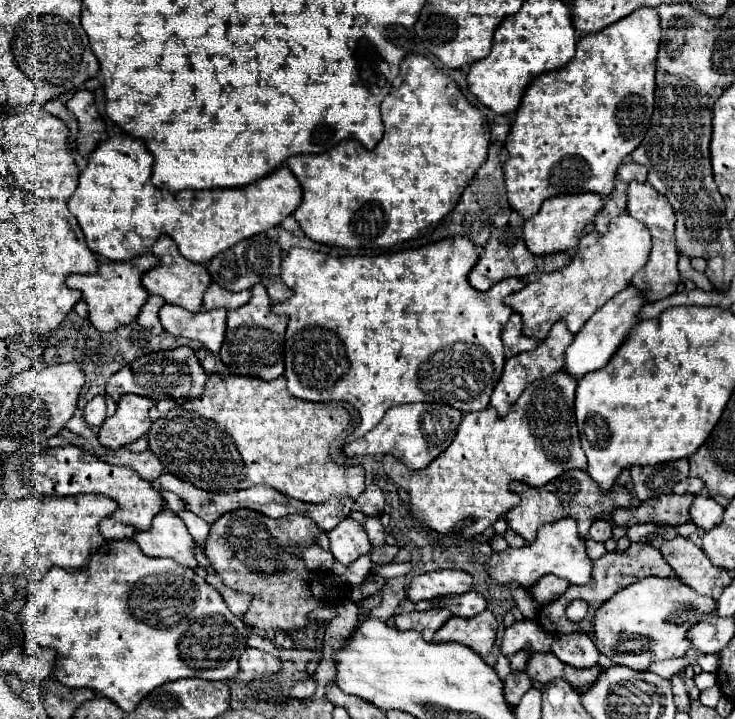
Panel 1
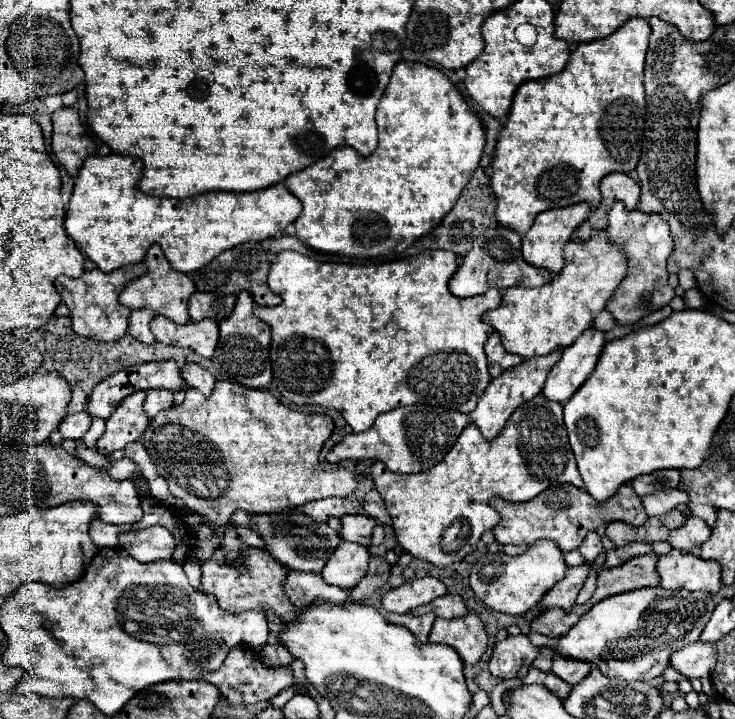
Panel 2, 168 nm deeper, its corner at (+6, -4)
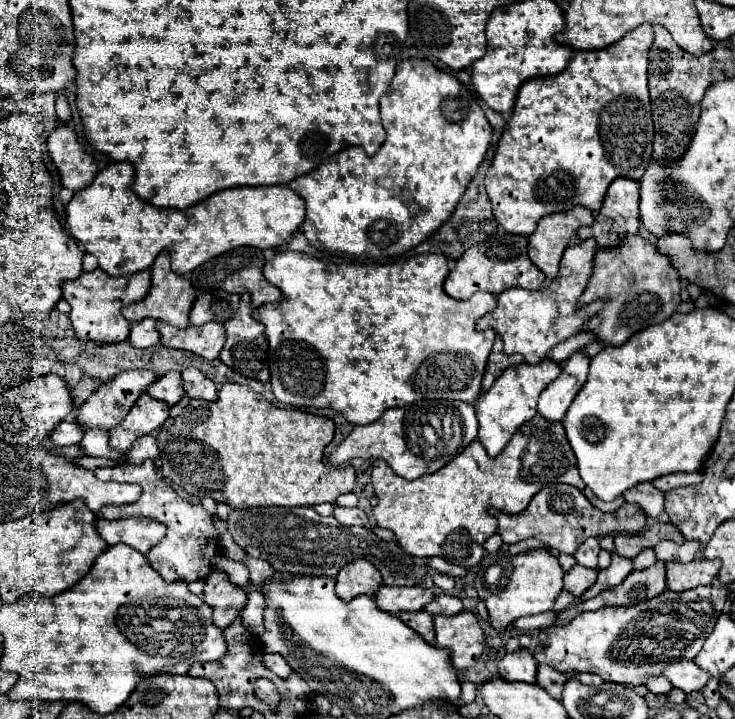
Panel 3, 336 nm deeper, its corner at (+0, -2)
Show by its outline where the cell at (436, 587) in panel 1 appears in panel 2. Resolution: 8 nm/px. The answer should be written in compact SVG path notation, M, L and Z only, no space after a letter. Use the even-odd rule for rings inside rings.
M425 576L425 578L411 578L409 582L401 584L399 588L385 592L381 602L387 612L405 614L405 612L409 612L421 604L429 604L431 600L445 596L445 594L447 594L447 586L439 578Z

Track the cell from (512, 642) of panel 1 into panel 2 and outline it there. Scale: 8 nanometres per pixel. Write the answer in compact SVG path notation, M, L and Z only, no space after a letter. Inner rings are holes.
M525 634L507 636L495 644L493 656L489 660L489 670L501 680L517 678L517 670L523 664L531 664L541 654L541 648L533 646Z

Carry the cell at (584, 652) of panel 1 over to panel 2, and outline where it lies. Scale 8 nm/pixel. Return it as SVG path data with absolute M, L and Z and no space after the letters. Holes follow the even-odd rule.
M553 656L553 674L557 674L559 678L563 678L567 684L577 684L579 680L583 680L583 676L591 670L591 664L585 664L583 660L565 660L565 656Z

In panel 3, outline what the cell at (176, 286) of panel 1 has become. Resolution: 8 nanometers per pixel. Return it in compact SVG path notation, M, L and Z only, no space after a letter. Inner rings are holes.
M163 250L151 266L151 290L149 290L149 294L145 296L145 300L125 306L121 310L121 314L131 322L143 320L143 318L153 318L153 320L161 320L161 322L167 322L167 324L177 326L177 328L187 328L189 326L189 310L191 310L193 302L195 302L195 288L191 286L189 280L185 280L183 276L175 274L169 268L169 252Z

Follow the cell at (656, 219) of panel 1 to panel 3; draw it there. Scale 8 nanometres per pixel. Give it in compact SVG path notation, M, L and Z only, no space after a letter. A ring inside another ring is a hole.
M639 234L627 238L617 248L597 250L593 274L589 286L581 294L579 308L599 298L605 298L607 304L603 306L603 310L591 316L585 326L581 326L581 332L595 334L595 338L601 340L605 346L621 346L635 332L671 318L681 302L679 290L681 278L671 266L669 258L659 254L659 250Z

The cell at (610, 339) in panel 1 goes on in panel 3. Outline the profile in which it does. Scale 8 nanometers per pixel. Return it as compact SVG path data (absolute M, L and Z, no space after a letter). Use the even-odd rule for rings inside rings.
M575 352L565 364L557 380L553 380L539 396L537 414L547 422L563 422L563 416L577 392L585 384L589 370L589 358L583 352Z

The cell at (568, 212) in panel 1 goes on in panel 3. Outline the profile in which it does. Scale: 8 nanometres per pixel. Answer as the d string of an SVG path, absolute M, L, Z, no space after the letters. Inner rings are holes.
M575 206L569 212L549 214L537 224L537 230L529 236L529 258L545 274L543 286L549 286L557 278L559 260L569 246L571 236L581 226L591 226L593 220L591 210Z

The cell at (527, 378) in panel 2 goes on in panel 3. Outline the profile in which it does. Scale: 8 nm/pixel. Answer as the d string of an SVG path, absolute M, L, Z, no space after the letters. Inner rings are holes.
M543 360L533 366L523 362L517 366L509 366L505 370L505 374L501 374L493 382L493 386L481 394L479 402L475 402L477 420L479 420L479 442L483 444L483 448L487 450L487 454L491 458L499 456L503 452L503 448L507 446L507 442L513 438L513 434L519 430L519 426L523 426L525 422L529 422L537 414L539 394L559 374L561 374L561 366L551 360Z

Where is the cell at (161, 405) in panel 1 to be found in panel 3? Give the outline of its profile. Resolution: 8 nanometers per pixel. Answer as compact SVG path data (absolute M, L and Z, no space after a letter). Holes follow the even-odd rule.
M171 372L165 376L159 376L151 386L147 386L147 392L163 402L167 402L169 406L177 404L183 398L183 382L181 382L181 374Z

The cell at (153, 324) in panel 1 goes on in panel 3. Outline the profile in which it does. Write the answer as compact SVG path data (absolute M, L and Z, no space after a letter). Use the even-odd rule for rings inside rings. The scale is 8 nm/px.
M145 318L139 322L131 322L131 332L129 332L129 342L135 348L151 348L159 344L159 332L155 330L155 320Z

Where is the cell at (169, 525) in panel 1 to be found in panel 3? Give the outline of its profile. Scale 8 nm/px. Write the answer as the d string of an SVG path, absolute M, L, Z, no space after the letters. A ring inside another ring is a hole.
M95 518L97 534L111 546L111 544L129 544L141 554L147 554L167 532L167 526L161 522L155 522L153 518L119 518L119 520L107 520L107 518Z

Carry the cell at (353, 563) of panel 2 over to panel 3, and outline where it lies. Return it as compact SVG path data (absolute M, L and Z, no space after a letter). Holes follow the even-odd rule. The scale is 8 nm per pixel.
M355 560L337 574L337 594L339 598L345 598L345 602L361 594L373 596L381 584L379 570L365 560Z

